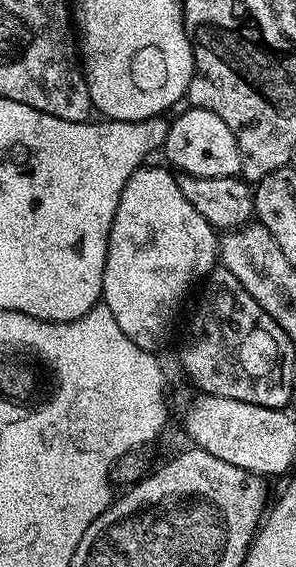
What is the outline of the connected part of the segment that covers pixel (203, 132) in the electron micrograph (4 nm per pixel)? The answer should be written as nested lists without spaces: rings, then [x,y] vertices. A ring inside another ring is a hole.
[[[188,108],[185,114],[178,115],[176,119],[173,117],[162,147],[162,154],[168,157],[166,159],[167,165],[182,174],[189,174],[190,176],[230,176],[231,178],[240,174],[240,149],[234,140],[234,132],[230,132],[230,128],[226,128],[223,120],[209,110]]]

